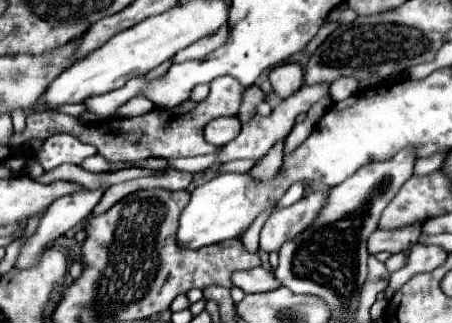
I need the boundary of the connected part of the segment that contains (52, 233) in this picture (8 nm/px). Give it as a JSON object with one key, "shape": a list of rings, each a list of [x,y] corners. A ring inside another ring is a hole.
{"shape":[[[104,187],[98,189],[82,189],[82,193],[72,193],[66,197],[60,197],[50,205],[50,209],[44,213],[38,231],[24,243],[16,267],[26,269],[32,267],[40,253],[58,237],[62,237],[66,231],[80,225],[88,213],[94,209],[94,205],[100,201],[104,193]]]}

